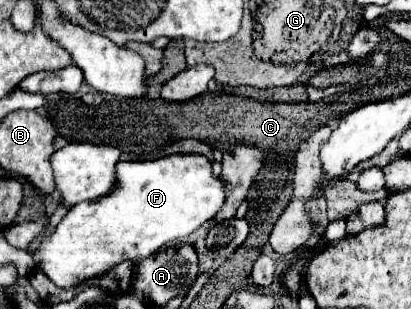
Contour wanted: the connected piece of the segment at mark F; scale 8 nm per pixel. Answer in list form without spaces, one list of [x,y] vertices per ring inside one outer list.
[[[173,154],[173,156],[165,156],[165,158],[159,158],[159,160],[147,160],[147,162],[121,162],[117,164],[117,180],[119,180],[119,186],[105,198],[99,198],[95,202],[81,202],[81,204],[75,204],[67,216],[57,224],[55,232],[44,240],[37,252],[33,254],[33,260],[35,260],[35,268],[43,270],[43,274],[59,288],[75,288],[79,284],[85,284],[87,280],[93,280],[93,278],[99,278],[99,276],[105,276],[109,270],[113,270],[117,264],[125,262],[125,260],[131,260],[131,262],[139,262],[143,258],[149,258],[151,254],[155,254],[159,248],[163,248],[165,244],[169,244],[171,240],[177,240],[177,238],[187,238],[189,234],[193,234],[197,228],[201,228],[207,220],[211,220],[223,206],[225,202],[225,188],[223,188],[223,182],[219,178],[213,178],[211,174],[211,162],[205,158],[205,156],[199,156],[199,154]]]

